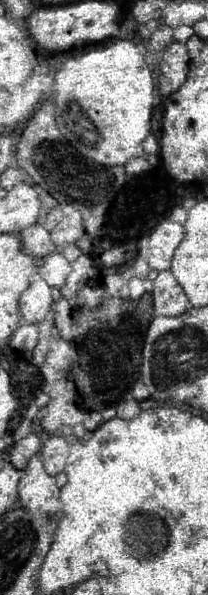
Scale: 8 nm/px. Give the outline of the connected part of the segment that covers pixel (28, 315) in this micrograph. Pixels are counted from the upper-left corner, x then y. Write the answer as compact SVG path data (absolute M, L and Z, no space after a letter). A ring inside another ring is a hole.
M36 278L34 282L30 282L30 286L20 294L18 298L18 314L24 322L30 324L38 324L46 318L48 308L50 308L50 286Z

